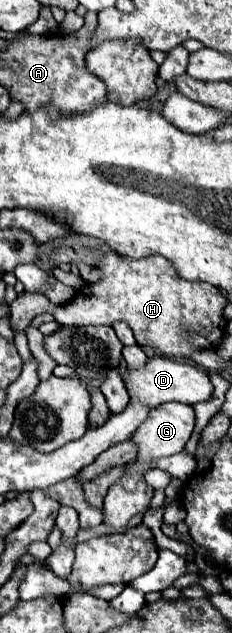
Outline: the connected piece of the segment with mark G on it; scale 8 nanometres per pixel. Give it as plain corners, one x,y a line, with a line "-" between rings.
163,403
163,405
155,407
155,413
151,413
151,417
147,417
147,421
133,435
135,441
139,441
139,461
135,461
129,467
129,471
121,479
123,485
127,489
135,489
135,481
143,479
145,471
149,469
147,463
153,457
167,457
167,455
173,455
173,453
183,451
187,439
191,437
193,425
195,425
195,413
193,413
193,407
191,405
185,405
185,403

